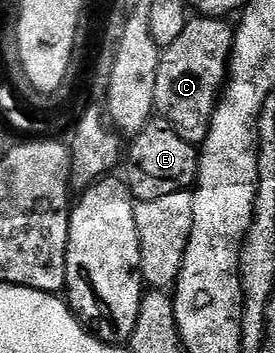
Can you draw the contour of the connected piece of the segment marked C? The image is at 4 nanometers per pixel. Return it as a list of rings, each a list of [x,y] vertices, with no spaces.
[[[194,17],[184,25],[184,33],[161,52],[156,73],[155,112],[184,137],[200,145],[208,137],[210,122],[222,89],[226,85],[230,55],[234,51],[235,28],[222,17]]]

